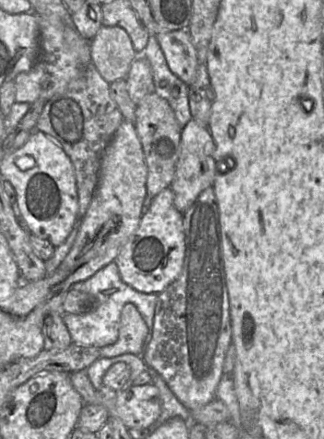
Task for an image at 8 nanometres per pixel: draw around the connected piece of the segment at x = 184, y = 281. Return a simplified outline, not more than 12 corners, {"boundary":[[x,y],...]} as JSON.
{"boundary":[[212,187],[182,214],[181,274],[142,359],[189,410],[232,343]]}

